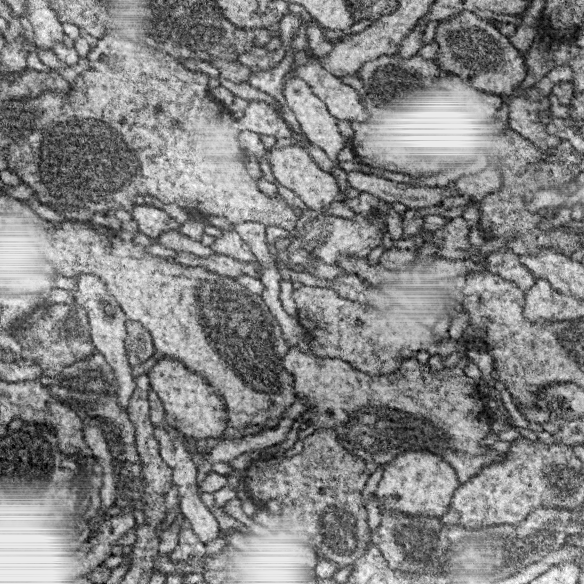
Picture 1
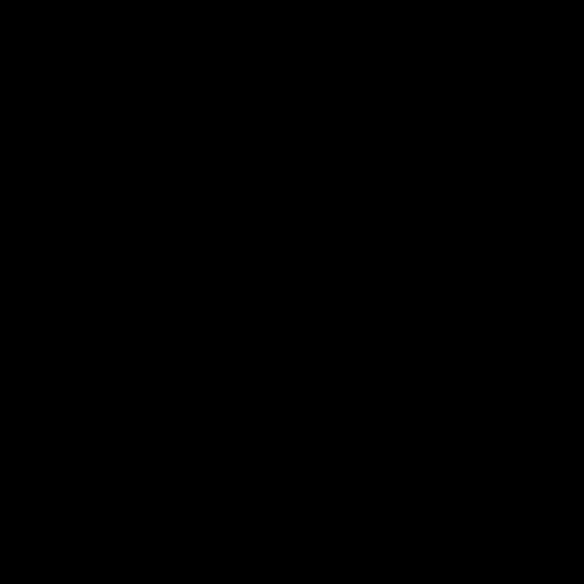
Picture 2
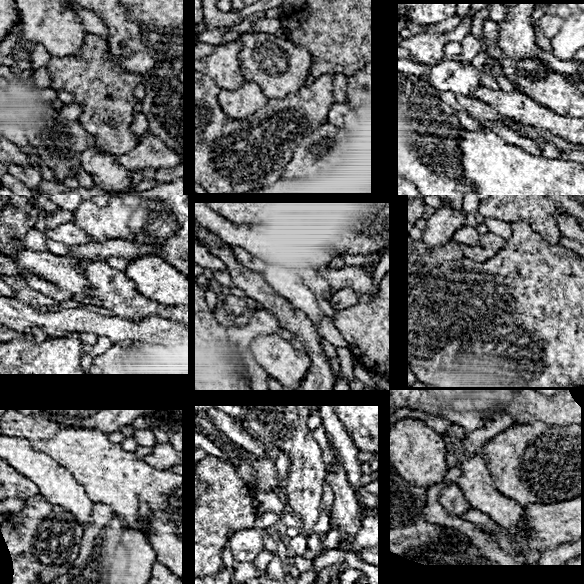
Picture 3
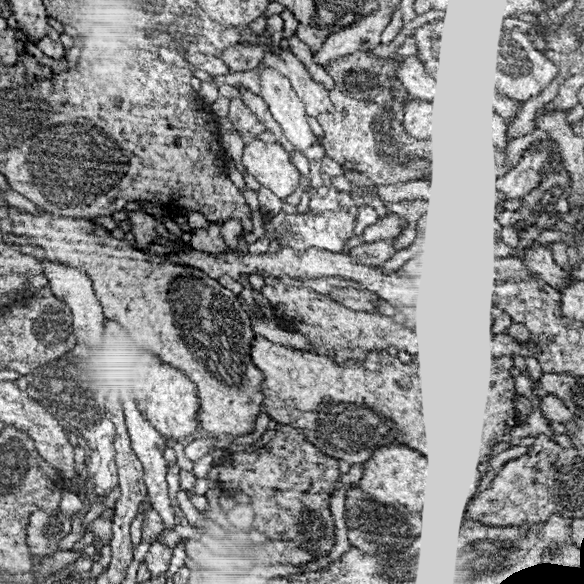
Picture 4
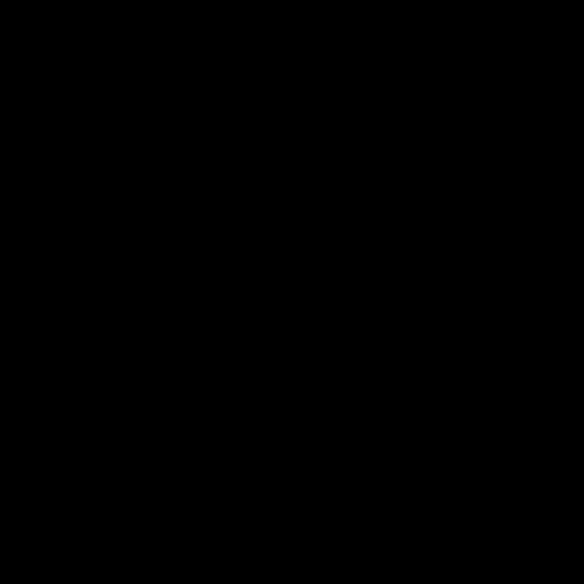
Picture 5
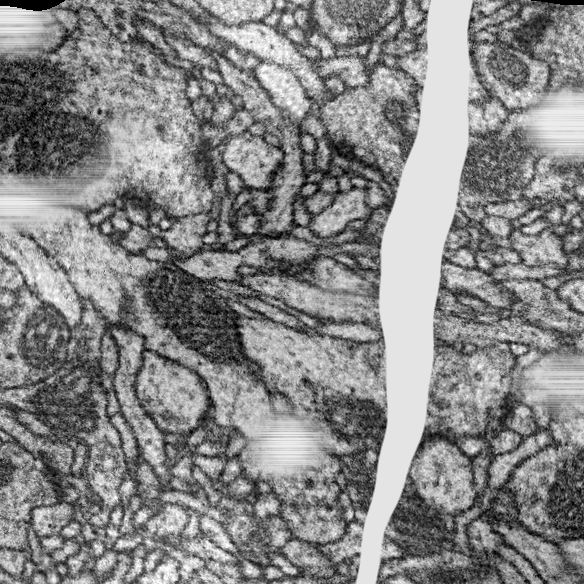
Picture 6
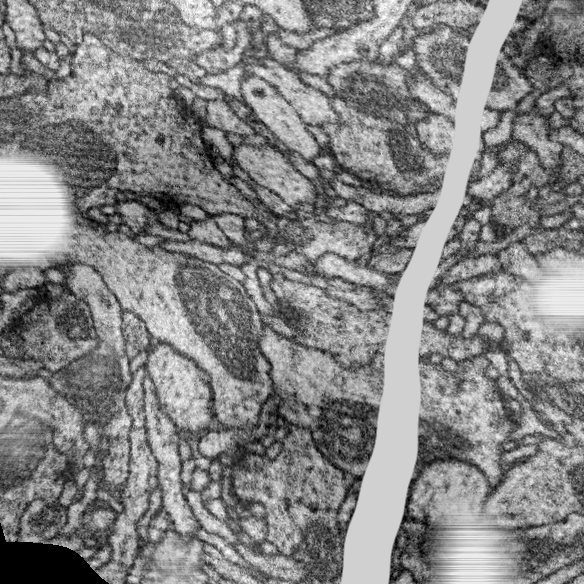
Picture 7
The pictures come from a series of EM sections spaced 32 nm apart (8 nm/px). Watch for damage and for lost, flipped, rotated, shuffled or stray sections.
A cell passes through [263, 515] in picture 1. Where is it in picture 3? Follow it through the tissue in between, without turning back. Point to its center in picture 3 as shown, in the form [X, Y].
[72, 112]

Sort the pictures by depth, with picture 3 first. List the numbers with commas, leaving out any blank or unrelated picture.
3, 6, 4, 7, 1

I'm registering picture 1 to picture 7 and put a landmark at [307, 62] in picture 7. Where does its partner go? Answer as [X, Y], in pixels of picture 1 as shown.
[341, 58]

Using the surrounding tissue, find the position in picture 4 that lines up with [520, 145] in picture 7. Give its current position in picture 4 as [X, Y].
[543, 140]

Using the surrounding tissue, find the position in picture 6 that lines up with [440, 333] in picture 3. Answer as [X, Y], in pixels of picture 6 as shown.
[4, 125]

